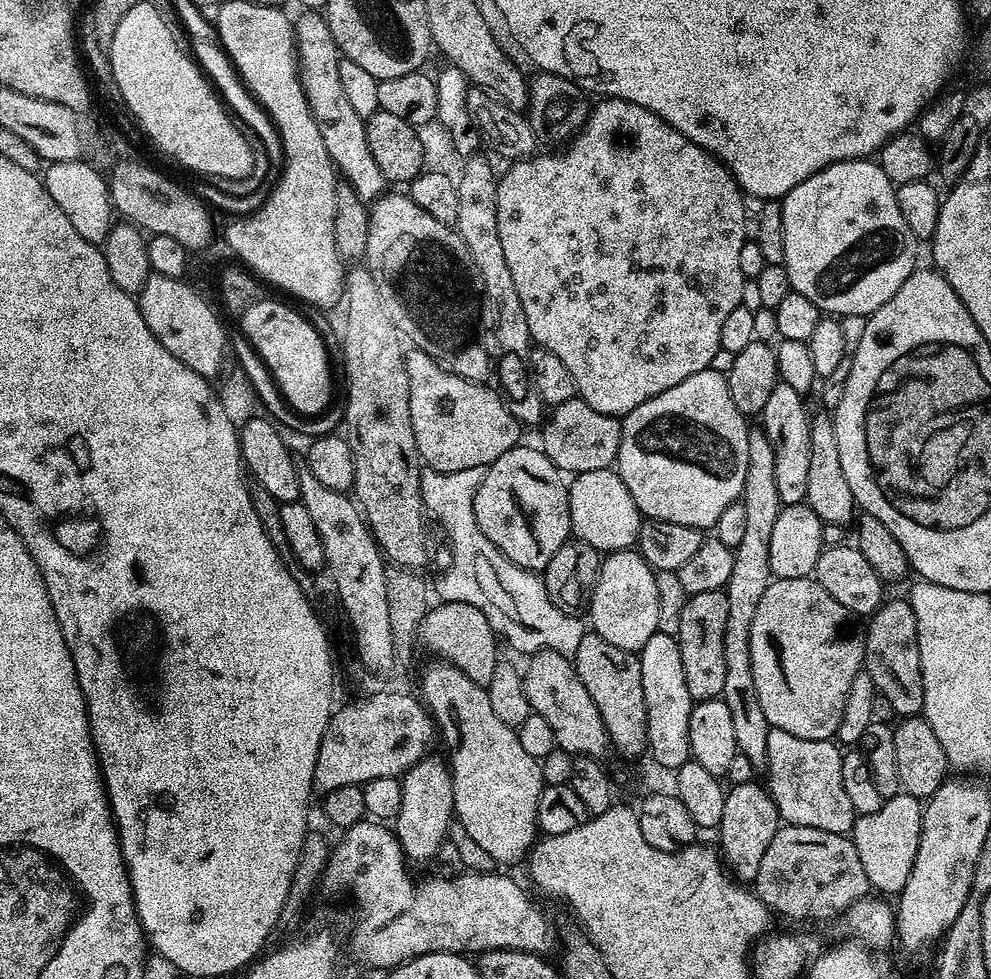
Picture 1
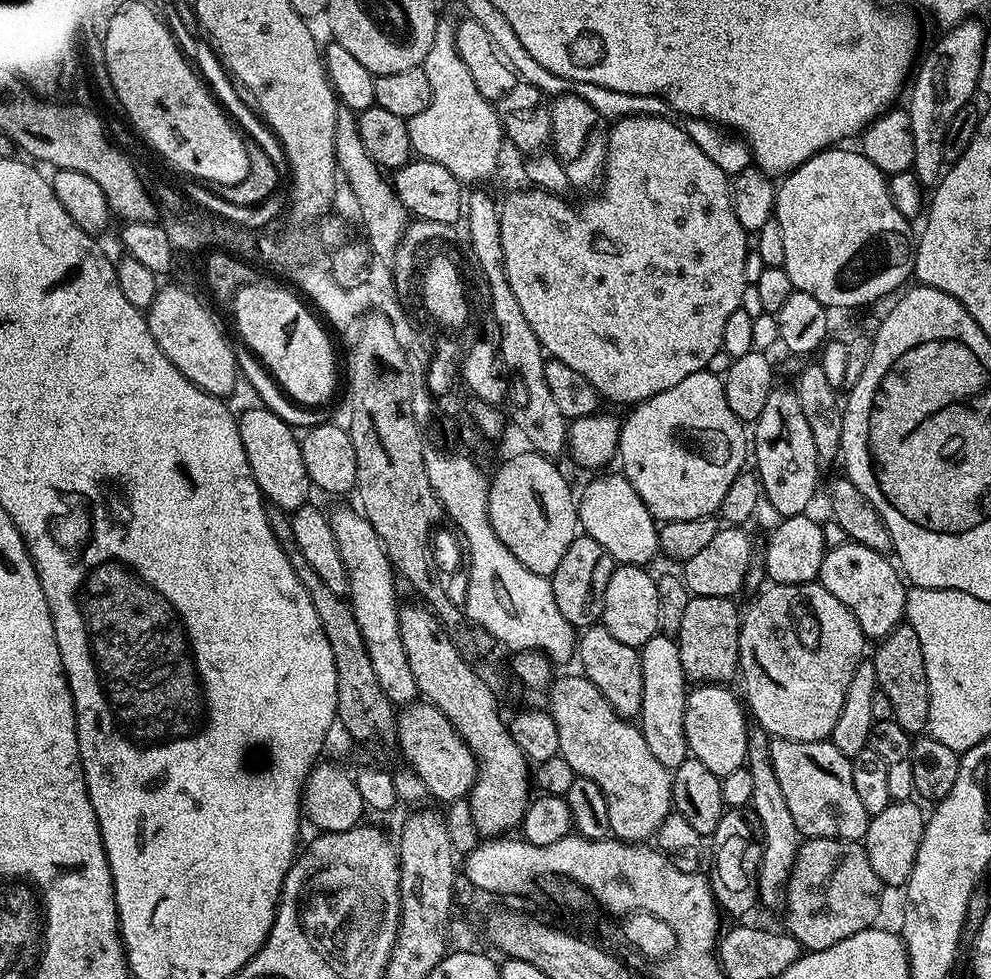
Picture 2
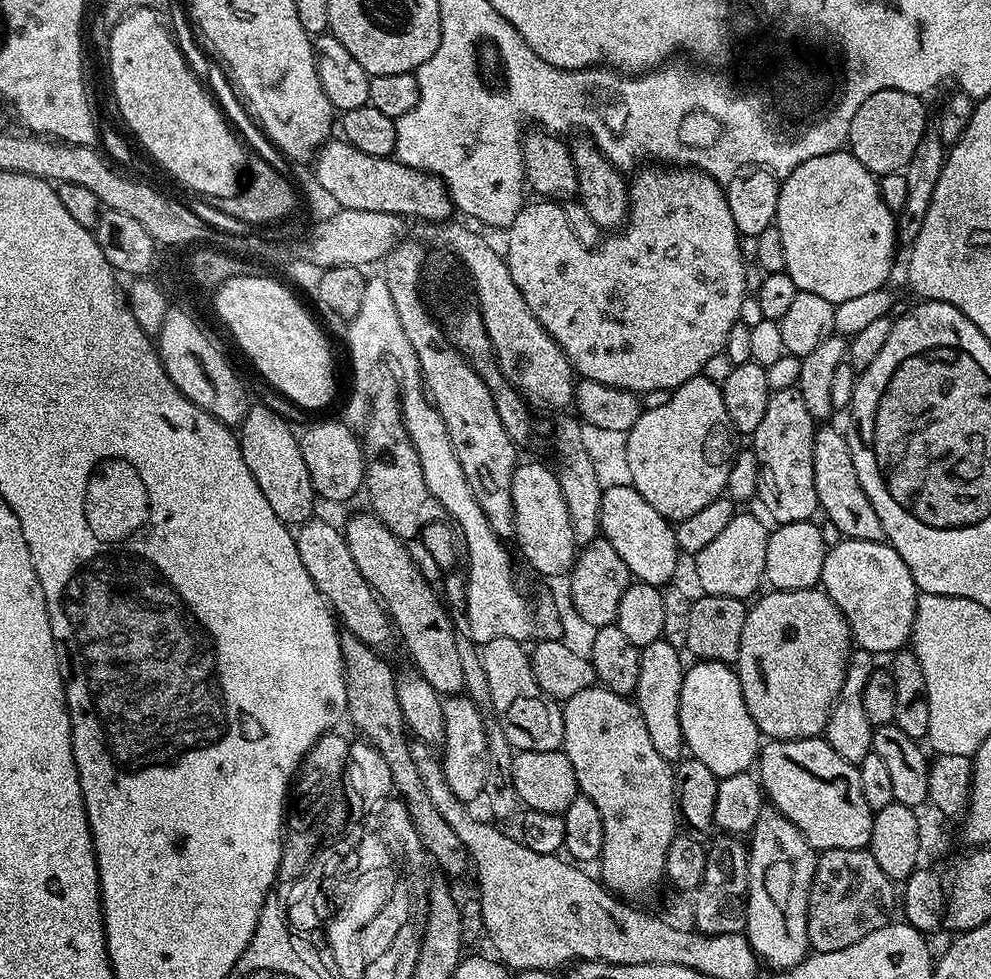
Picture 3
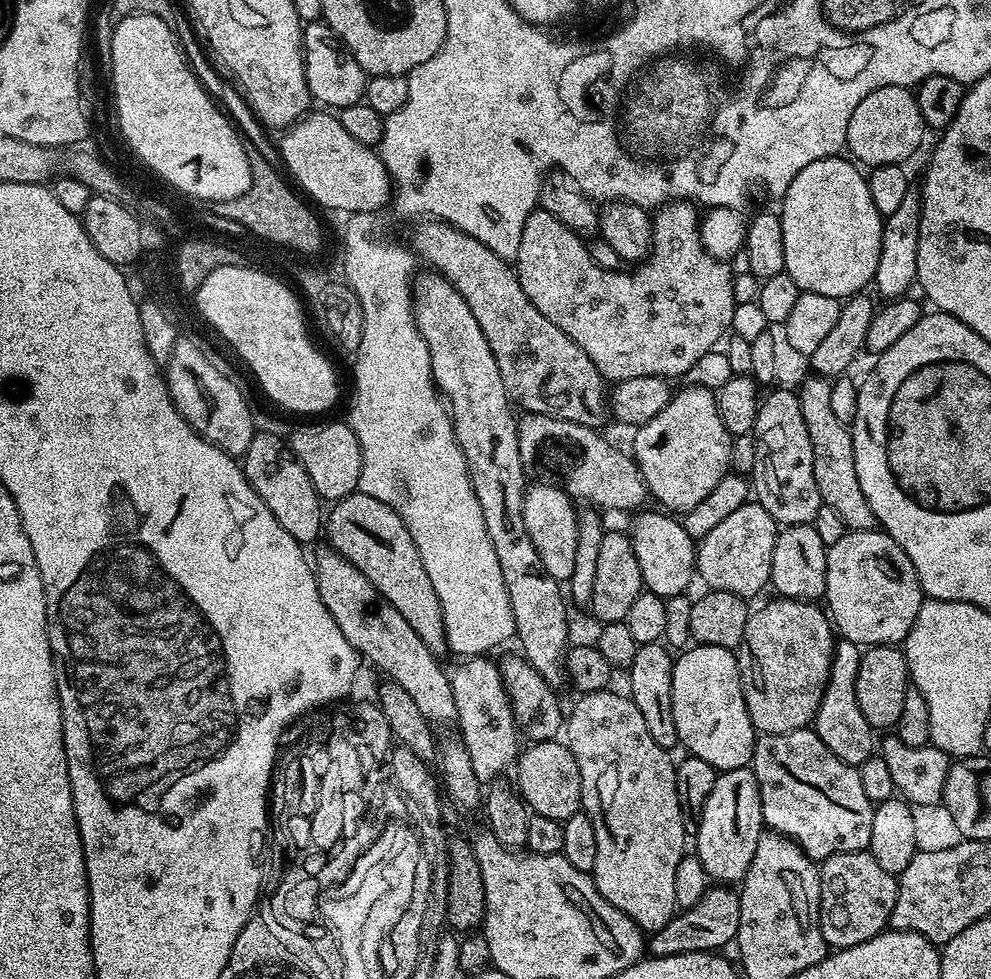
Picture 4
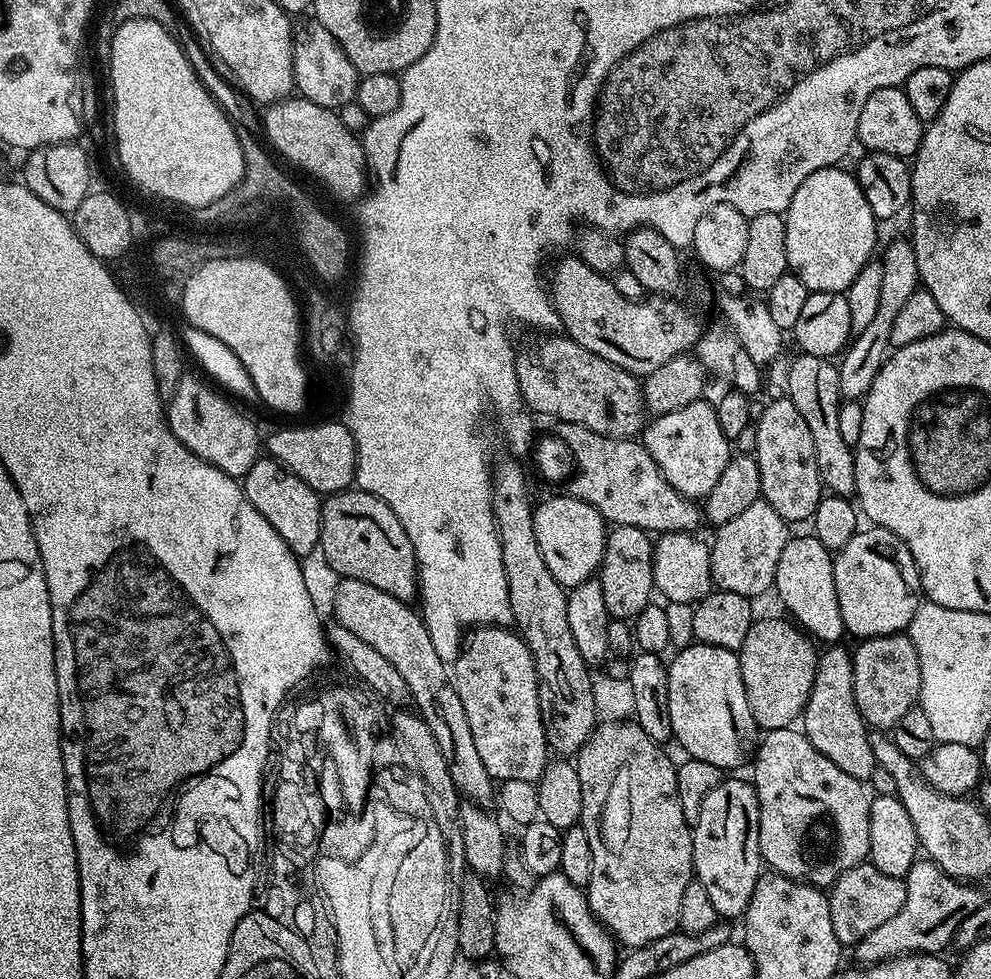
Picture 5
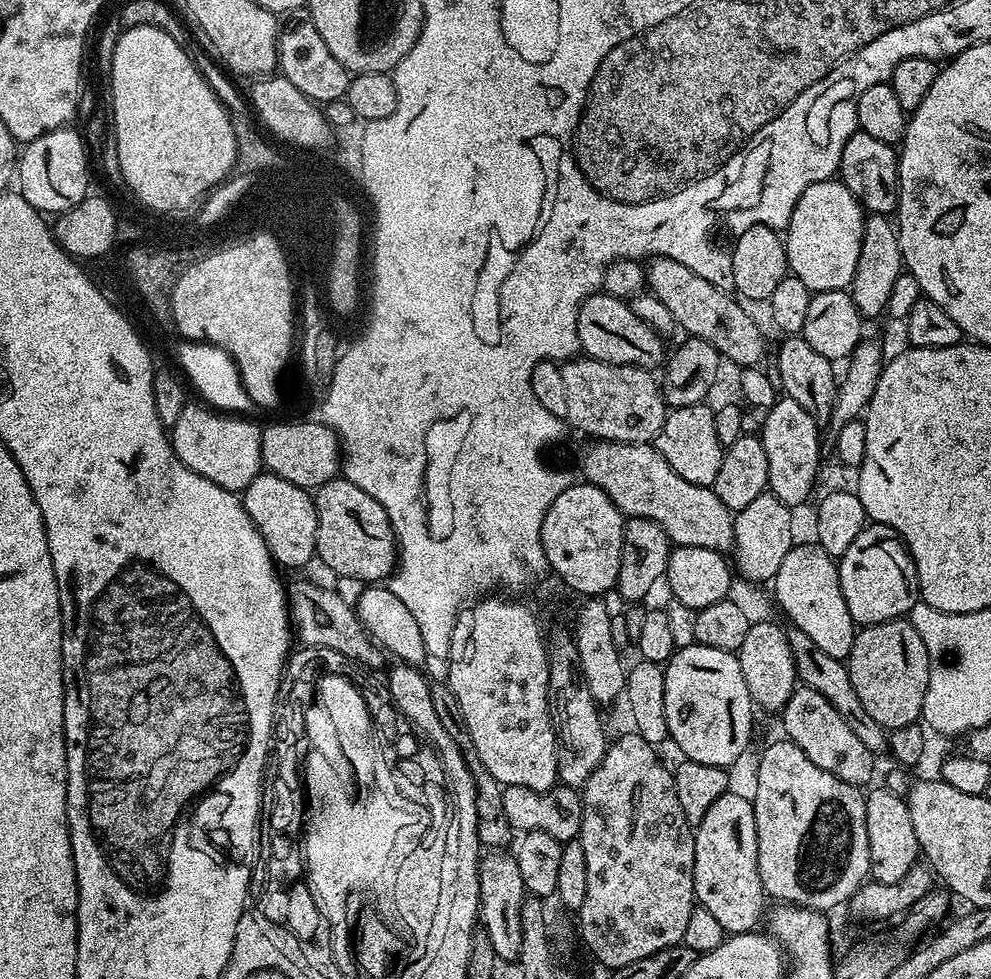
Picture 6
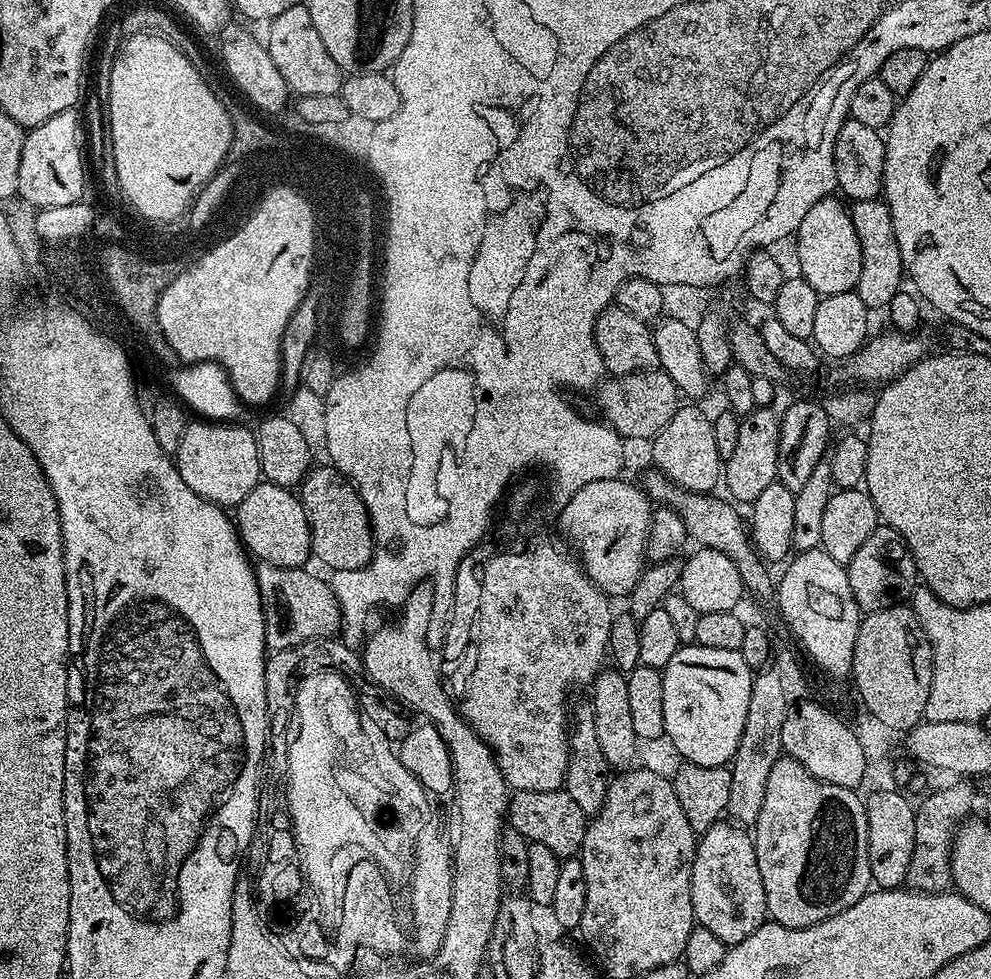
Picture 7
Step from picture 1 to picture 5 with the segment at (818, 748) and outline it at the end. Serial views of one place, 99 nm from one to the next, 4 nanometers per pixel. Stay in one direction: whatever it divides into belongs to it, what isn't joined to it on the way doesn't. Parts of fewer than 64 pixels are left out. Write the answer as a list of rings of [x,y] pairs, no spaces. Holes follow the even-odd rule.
[[[795,727],[773,728],[765,731],[754,753],[754,759],[750,764],[751,768],[750,780],[758,794],[758,806],[760,807],[760,859],[771,871],[788,876],[791,880],[803,880],[805,884],[811,884],[813,888],[824,890],[831,886],[843,872],[850,870],[856,864],[863,864],[869,859],[870,796],[865,785],[858,778],[850,778],[850,774],[846,774],[846,770],[838,770],[838,766],[834,766],[834,762],[830,762],[830,758],[826,758],[826,754],[818,754],[818,750],[814,750],[814,746],[804,737],[803,731],[797,730]]]

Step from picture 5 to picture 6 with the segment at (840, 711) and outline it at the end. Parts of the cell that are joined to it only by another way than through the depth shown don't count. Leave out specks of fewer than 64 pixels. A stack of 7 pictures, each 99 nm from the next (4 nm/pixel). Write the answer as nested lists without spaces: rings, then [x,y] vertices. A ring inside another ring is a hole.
[[[797,687],[792,697],[784,703],[782,715],[783,735],[796,743],[798,750],[802,750],[802,754],[806,754],[814,766],[822,766],[822,770],[834,774],[834,778],[842,778],[842,782],[853,784],[855,788],[863,789],[864,784],[873,783],[871,780],[876,772],[877,757],[866,750],[866,746],[855,736],[854,730],[846,726],[842,714],[838,714],[838,710],[834,710],[834,706],[830,706],[830,702],[818,694],[818,690]]]

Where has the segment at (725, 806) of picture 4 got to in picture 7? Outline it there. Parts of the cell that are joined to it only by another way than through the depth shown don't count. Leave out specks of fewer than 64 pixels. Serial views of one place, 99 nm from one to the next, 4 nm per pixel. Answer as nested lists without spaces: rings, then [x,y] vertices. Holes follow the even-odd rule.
[[[719,822],[710,826],[710,830],[702,833],[696,841],[696,857],[692,863],[692,905],[696,915],[695,923],[712,931],[715,937],[722,938],[724,944],[731,946],[750,938],[754,930],[766,923],[768,903],[766,890],[762,886],[762,874],[758,874],[753,837],[749,833],[747,836],[743,827],[732,822],[727,823]]]

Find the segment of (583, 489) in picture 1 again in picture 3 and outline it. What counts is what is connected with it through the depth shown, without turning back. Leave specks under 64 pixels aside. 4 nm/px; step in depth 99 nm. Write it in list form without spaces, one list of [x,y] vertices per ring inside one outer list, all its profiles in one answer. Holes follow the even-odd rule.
[[[632,485],[610,486],[604,491],[600,507],[600,531],[610,546],[618,550],[622,562],[626,562],[639,583],[664,586],[671,581],[668,579],[675,574],[676,563],[682,559],[680,547],[676,544],[676,529]]]

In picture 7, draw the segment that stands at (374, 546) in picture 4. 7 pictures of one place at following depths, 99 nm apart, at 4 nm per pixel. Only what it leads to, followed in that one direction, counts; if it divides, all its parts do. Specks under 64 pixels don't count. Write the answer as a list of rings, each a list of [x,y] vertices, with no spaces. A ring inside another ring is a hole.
[[[316,466],[298,485],[298,495],[306,510],[312,532],[312,556],[332,572],[358,570],[372,560],[374,541],[372,519],[352,481],[331,466]]]

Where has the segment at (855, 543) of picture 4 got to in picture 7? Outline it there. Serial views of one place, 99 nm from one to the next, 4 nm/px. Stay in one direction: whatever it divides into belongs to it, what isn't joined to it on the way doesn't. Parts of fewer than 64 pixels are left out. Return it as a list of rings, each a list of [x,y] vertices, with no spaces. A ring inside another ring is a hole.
[[[877,526],[870,538],[866,538],[862,546],[858,546],[854,558],[850,558],[846,567],[850,578],[850,590],[858,606],[865,613],[877,612],[880,608],[901,603],[918,584],[918,573],[912,552],[898,534],[898,530],[887,526]]]

